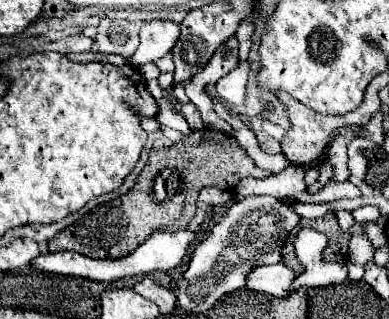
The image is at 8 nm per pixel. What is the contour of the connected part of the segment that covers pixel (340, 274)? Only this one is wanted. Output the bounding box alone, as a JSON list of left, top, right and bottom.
[293,229,347,289]

